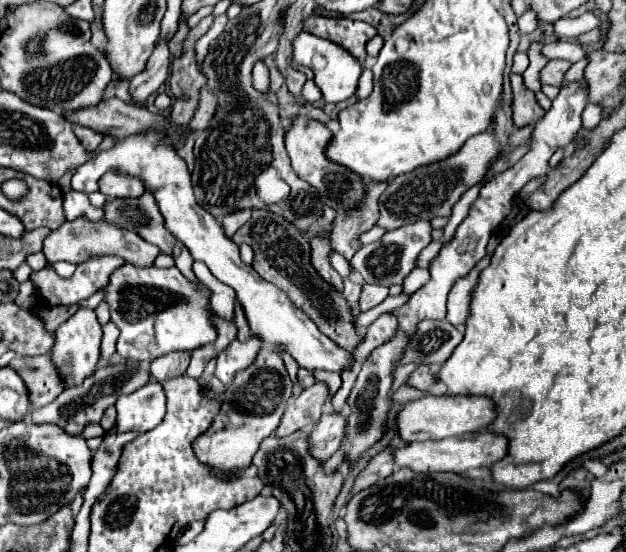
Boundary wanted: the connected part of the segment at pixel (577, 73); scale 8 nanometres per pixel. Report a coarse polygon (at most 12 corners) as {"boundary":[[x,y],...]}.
{"boundary":[[587,58],[575,62],[563,78],[563,86],[583,82]]}

